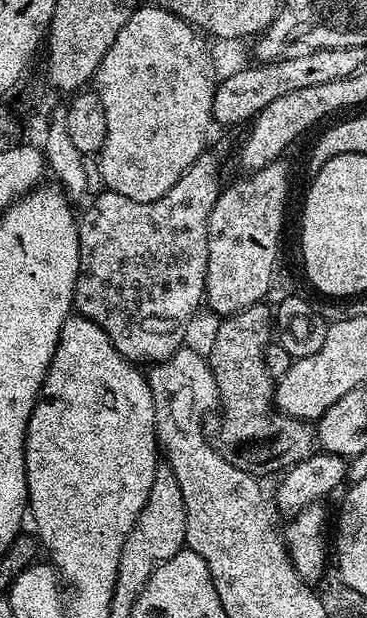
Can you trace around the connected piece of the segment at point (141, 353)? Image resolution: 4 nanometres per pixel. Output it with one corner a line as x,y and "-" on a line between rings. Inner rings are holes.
208,148
198,156
198,160
194,160
194,164
190,164
188,171
180,177
178,184
174,184
174,188
170,188
170,192
166,192
166,196
158,196
158,200
139,202
138,200
130,200
130,196
118,196
118,192
105,189
104,194
98,195
85,208
84,214
82,210
79,215
80,271
76,281
75,313
81,318
94,320
94,324
98,324
98,328
102,328
102,332
106,332
106,336
110,336
114,348
118,348
118,352
129,362
133,364
165,362
167,358
174,356
176,350
185,345
184,337
188,334
188,321
195,316
196,309
202,306
205,301
204,285
206,284
206,268
208,267
208,225
210,224
210,212
214,212
214,204
218,200
221,189
220,158
212,151
212,148

